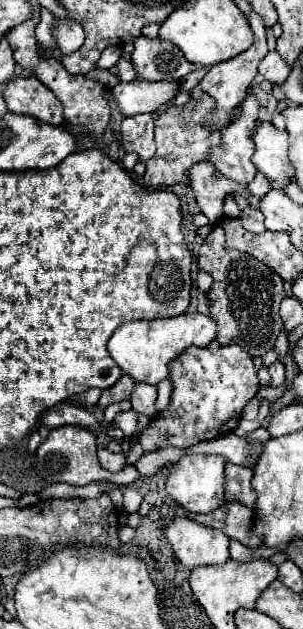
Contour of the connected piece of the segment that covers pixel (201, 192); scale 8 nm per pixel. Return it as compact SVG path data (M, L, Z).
M207 161L194 165L189 177L191 177L191 188L200 210L208 217L211 225L215 225L219 221L217 219L224 216L225 195L247 191L247 187L235 185L233 179L225 181L225 177L217 171L217 167Z

